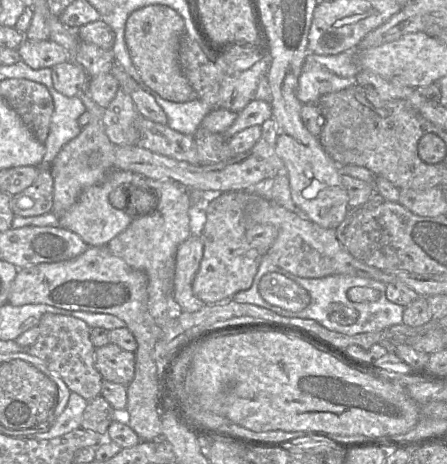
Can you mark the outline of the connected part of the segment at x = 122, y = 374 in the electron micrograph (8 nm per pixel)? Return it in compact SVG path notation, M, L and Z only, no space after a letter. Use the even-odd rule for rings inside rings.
M109 342L95 348L95 368L104 381L122 384L127 388L134 377L135 354Z

